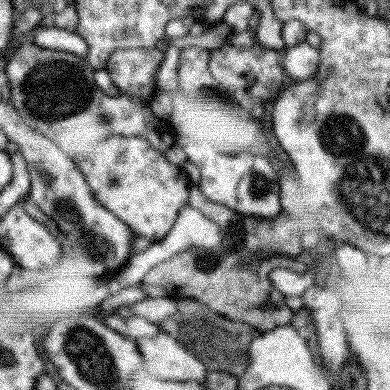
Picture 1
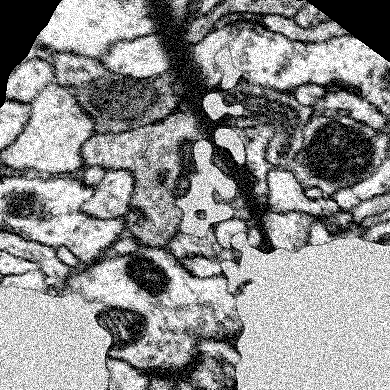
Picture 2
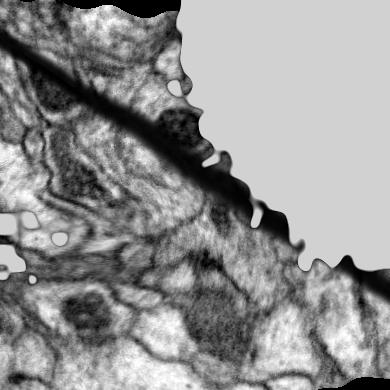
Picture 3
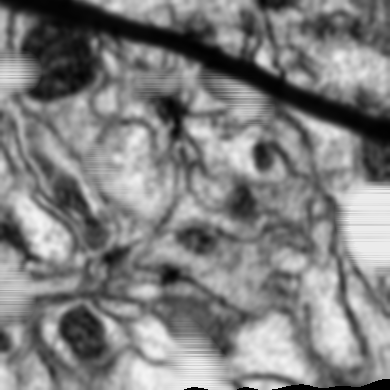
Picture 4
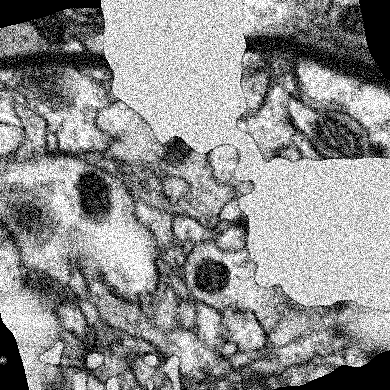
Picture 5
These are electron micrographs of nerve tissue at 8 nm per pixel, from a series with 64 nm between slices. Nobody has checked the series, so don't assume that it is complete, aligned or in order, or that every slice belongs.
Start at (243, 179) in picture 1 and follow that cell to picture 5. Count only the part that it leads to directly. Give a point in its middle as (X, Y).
(159, 224)

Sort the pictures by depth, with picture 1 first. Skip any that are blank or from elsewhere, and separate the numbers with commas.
1, 4, 3, 2, 5

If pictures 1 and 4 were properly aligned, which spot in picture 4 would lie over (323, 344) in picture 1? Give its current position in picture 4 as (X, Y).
(325, 331)

